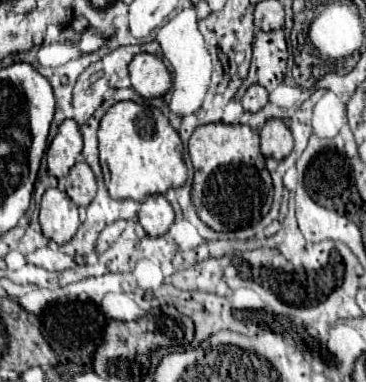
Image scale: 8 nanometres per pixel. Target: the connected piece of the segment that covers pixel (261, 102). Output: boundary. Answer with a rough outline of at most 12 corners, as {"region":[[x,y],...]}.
{"region":[[249,86],[241,104],[257,112],[269,102],[263,86]]}

